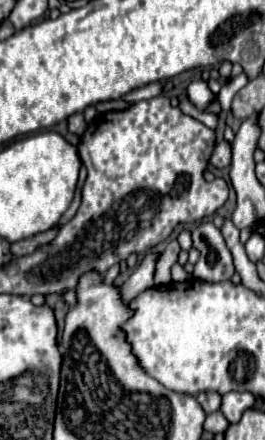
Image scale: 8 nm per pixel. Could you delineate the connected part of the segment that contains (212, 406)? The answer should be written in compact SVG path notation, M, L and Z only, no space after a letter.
M214 391L202 393L202 395L198 395L196 399L198 399L198 403L202 405L202 409L204 409L206 413L218 411L218 409L220 409L220 403L222 403L222 397L220 397L218 393L214 393Z

